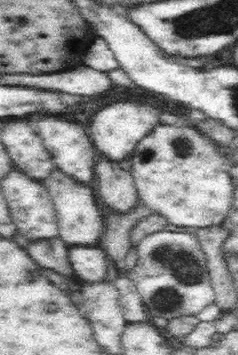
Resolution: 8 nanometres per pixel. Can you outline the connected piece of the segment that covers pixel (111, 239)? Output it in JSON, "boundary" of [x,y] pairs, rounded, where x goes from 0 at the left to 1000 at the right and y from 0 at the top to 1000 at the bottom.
{"boundary":[[[597,566],[546,603],[496,608],[437,594],[441,642],[412,696],[437,707],[458,732],[475,732],[492,746],[508,741],[546,704],[546,651],[626,603],[634,603],[626,586],[609,583]]]}

